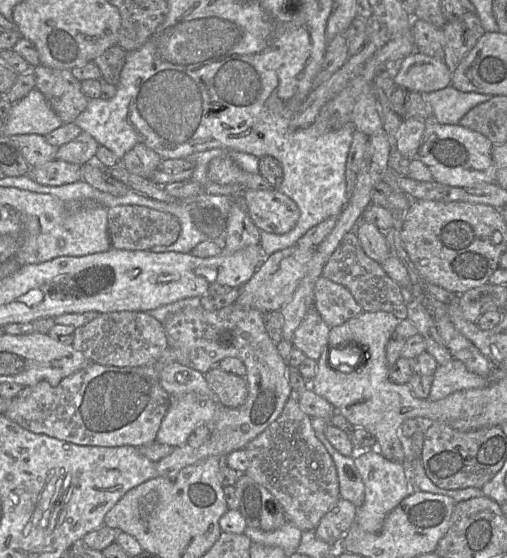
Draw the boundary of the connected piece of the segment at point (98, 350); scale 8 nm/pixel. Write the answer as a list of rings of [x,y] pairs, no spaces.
[[[147,312],[101,313],[92,321],[76,327],[72,346],[90,363],[116,367],[137,367],[153,363],[168,347],[163,324]]]

